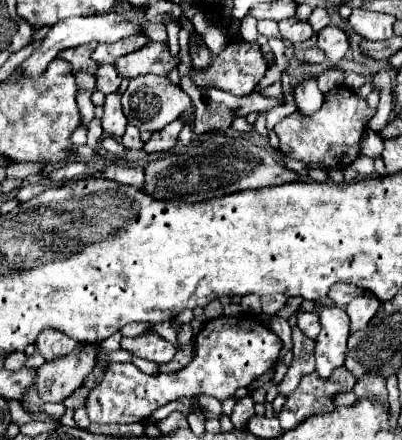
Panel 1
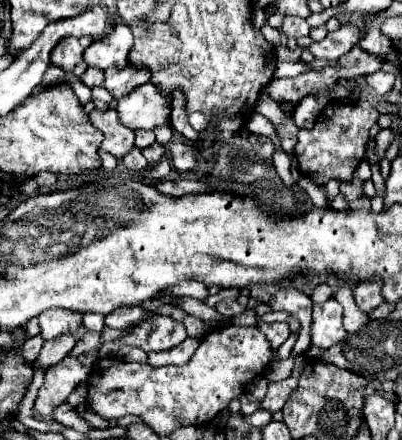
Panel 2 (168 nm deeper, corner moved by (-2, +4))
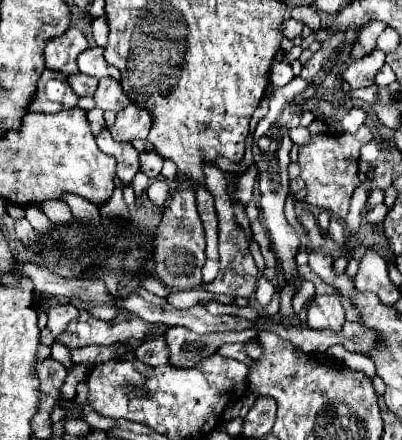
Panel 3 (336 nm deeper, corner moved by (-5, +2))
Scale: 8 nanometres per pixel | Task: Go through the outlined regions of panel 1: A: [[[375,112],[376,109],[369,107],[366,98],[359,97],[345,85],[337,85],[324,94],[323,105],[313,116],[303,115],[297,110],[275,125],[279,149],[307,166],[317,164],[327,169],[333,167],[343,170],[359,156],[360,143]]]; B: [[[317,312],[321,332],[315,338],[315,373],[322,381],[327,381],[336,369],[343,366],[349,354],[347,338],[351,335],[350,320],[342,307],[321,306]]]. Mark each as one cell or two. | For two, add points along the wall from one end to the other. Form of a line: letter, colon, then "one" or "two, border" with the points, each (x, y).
A: one
B: one

